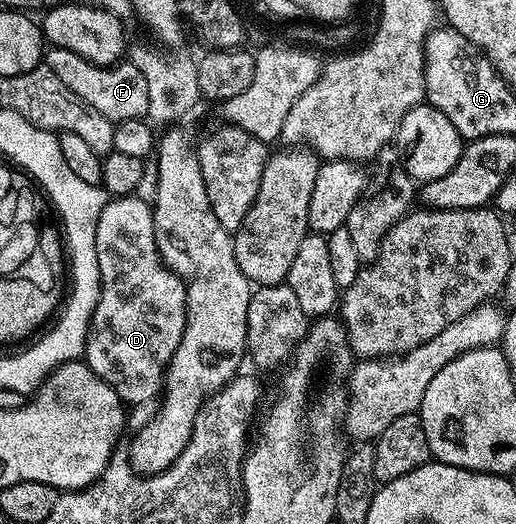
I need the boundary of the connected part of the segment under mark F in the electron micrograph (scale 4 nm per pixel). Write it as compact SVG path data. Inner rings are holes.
M54 46L45 52L45 67L48 72L57 74L64 86L69 86L77 98L81 98L93 110L105 114L112 122L120 120L141 120L148 115L149 85L141 70L133 63L120 62L109 68L102 68L99 64L81 58L81 54L73 54L73 50L65 50Z

